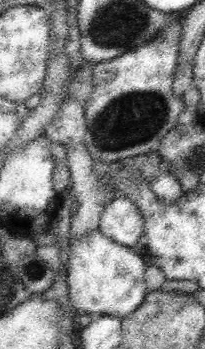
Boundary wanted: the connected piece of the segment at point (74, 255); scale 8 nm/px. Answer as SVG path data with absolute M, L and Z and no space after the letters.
M97 229L73 241L68 255L62 271L68 284L69 303L79 315L87 313L93 317L109 315L124 319L145 300L148 292L143 274L147 265L134 248L113 242Z

